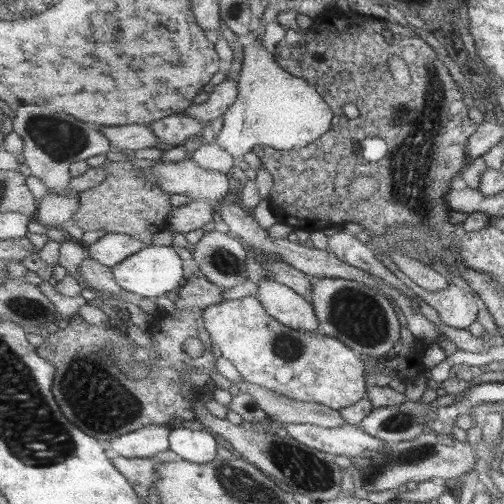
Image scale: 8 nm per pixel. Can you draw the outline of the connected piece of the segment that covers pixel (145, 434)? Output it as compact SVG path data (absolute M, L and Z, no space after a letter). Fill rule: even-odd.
M149 425L145 428L136 430L135 432L114 438L110 440L110 448L107 450L110 453L118 452L125 458L151 458L159 452L165 452L170 449L170 434L172 426Z

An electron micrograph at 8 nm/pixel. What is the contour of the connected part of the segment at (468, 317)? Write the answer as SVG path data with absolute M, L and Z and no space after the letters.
M390 266L392 272L402 283L410 288L426 304L433 307L440 320L459 330L469 328L473 322L477 322L479 310L485 307L485 302L458 280L451 283L447 290L429 292L420 285L416 285L410 278Z

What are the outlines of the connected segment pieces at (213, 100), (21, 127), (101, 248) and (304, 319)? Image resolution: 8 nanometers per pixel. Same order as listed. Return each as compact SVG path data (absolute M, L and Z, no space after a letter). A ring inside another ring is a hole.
M239 79L224 80L214 88L205 104L190 106L182 114L209 124L211 120L216 121L222 118L223 114L228 111L228 108L237 102L238 94Z
M22 103L15 113L13 131L24 141L22 155L26 166L33 176L57 195L69 195L68 186L73 178L70 173L71 164L113 152L111 142L98 126L81 122L65 112L55 112L43 106L25 106Z
M107 233L87 246L87 251L88 256L93 260L114 267L145 247L146 244L131 235Z
M265 278L265 282L259 281L259 285L263 307L279 322L295 330L316 331L320 328L316 309L304 295L273 279Z

